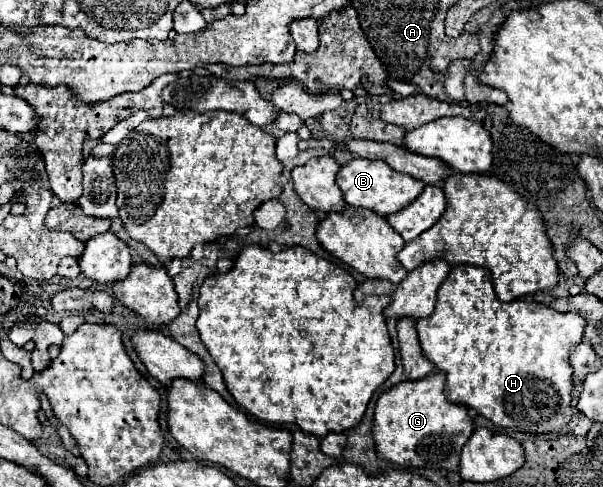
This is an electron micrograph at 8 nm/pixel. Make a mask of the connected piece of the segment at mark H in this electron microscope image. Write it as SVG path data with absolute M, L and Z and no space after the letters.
M455 266L437 290L437 306L429 318L417 322L417 334L427 360L447 376L445 396L453 404L477 410L481 416L501 428L529 434L551 434L563 430L571 420L573 370L569 362L571 348L581 342L585 318L567 312L561 314L545 304L513 300L501 302L495 296L491 272L477 266Z

